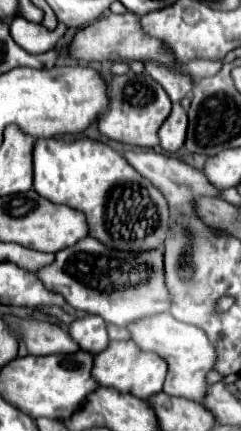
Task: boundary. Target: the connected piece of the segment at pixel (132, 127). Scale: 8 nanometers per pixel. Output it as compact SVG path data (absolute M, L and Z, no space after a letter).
M133 71L125 75L113 75L113 79L109 81L109 107L99 117L99 131L119 143L137 147L155 147L159 143L157 129L169 117L169 113L171 113L171 101L165 89L155 79L151 79L145 73L137 75Z

